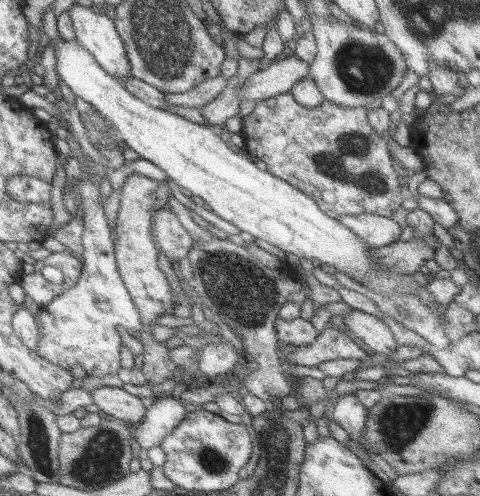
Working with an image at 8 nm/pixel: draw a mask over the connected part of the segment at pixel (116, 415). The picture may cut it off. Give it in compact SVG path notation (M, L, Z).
M101 386L90 391L91 402L107 416L127 424L137 426L145 414L146 407L137 396L127 393L121 386Z

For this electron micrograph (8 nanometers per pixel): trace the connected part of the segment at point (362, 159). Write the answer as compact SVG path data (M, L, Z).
M289 93L277 94L256 102L251 113L244 117L239 133L244 138L245 150L261 160L271 176L309 196L317 208L330 218L359 214L389 218L399 208L405 195L391 167L392 158L385 144L385 135L373 132L366 119L364 105L343 108L323 100L315 107L304 107Z

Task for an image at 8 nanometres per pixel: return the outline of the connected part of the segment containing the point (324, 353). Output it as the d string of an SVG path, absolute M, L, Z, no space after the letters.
M329 322L320 335L304 348L298 348L294 353L285 356L284 360L295 363L297 366L313 368L320 362L328 360L363 360L365 352L354 344L345 334L331 328Z

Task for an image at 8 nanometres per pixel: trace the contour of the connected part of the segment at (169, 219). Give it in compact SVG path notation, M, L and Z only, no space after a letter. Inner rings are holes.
M158 209L152 215L150 226L150 235L159 248L158 252L163 253L169 263L179 263L186 258L192 240L181 227L174 210Z

